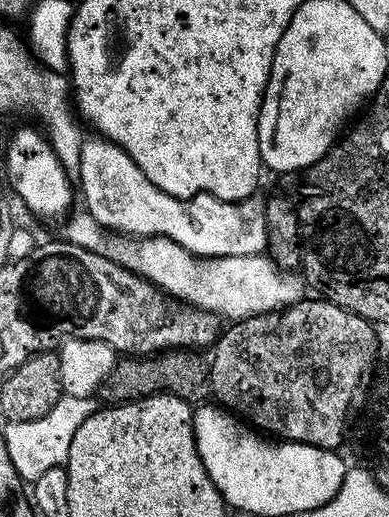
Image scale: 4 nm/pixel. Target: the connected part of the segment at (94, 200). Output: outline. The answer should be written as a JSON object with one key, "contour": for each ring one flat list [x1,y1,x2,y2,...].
{"contour":[[84,137,78,179,83,184,85,208,106,230,168,238,199,258,262,254,267,250,264,203,258,197,241,202,220,202,210,196,191,201,174,198,154,186,135,161,108,138]]}

